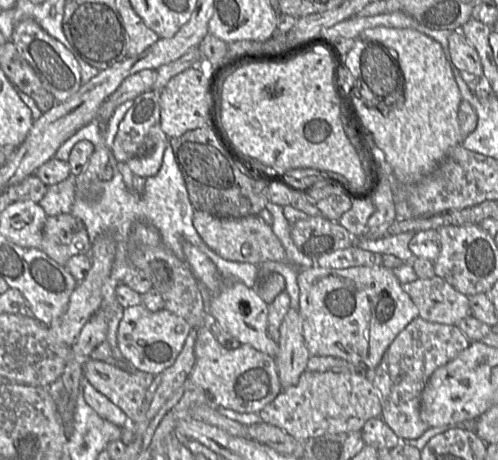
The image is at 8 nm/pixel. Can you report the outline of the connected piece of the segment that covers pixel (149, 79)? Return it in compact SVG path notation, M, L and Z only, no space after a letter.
M145 69L127 77L102 104L96 114L100 130L105 135L108 122L115 109L128 100L152 90L156 79L156 70Z

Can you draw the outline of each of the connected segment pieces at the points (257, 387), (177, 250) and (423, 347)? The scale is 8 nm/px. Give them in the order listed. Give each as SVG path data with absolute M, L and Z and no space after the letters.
M208 326L197 329L194 354L195 364L189 379L207 394L208 402L216 407L241 414L259 413L282 391L274 358L249 345L227 350L217 342Z
M167 145L164 151L163 162L159 172L155 176L145 179L145 189L142 194L136 191L131 192L126 188L123 177L117 168L118 162L111 153L108 164L112 167L113 177L110 181L100 180L96 183L97 187L99 187L99 197L97 199L82 198L78 195L75 185L75 198L71 214L83 222L91 244L100 235L110 236L116 243L111 273L102 287L103 301L100 309L105 312L108 322L106 342L111 348L114 363L129 369L130 367L123 360L117 343L118 325L122 319L124 309L116 299L116 288L123 282L127 271L132 267L128 259L128 252L130 231L135 222L146 222L156 227L161 234L164 246L180 260L185 260L182 249L183 242L190 242L207 255L225 281L239 281L249 288L254 288L257 284L258 266L224 260L203 242L193 226L195 209L189 200L182 173L169 145Z
M419 316L394 339L371 380L380 396L381 418L400 439L417 439L429 429L420 417L422 391L439 367L455 359L470 344L471 341L456 325L432 323Z

